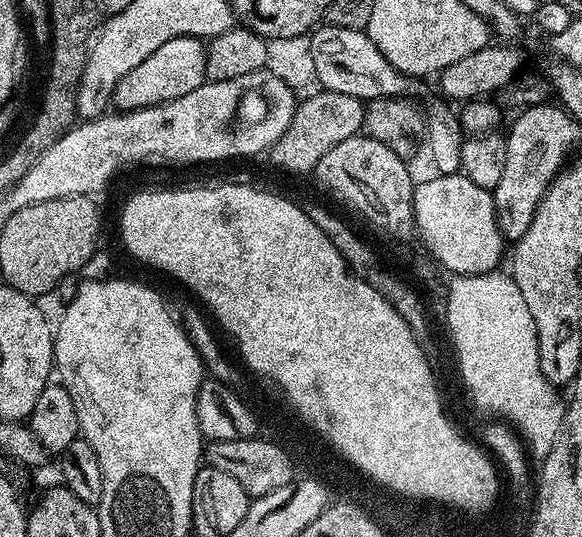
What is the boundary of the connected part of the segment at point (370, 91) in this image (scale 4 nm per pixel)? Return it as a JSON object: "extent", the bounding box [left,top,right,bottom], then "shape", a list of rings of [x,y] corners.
{"extent":[310,23,427,102],"shape":[[[324,23],[310,33],[314,69],[322,87],[328,92],[349,94],[362,100],[376,100],[386,96],[405,96],[416,102],[423,102],[427,96],[427,88],[417,76],[406,76],[399,72],[373,46],[373,42],[361,28],[349,29],[345,26],[333,26]]]}

